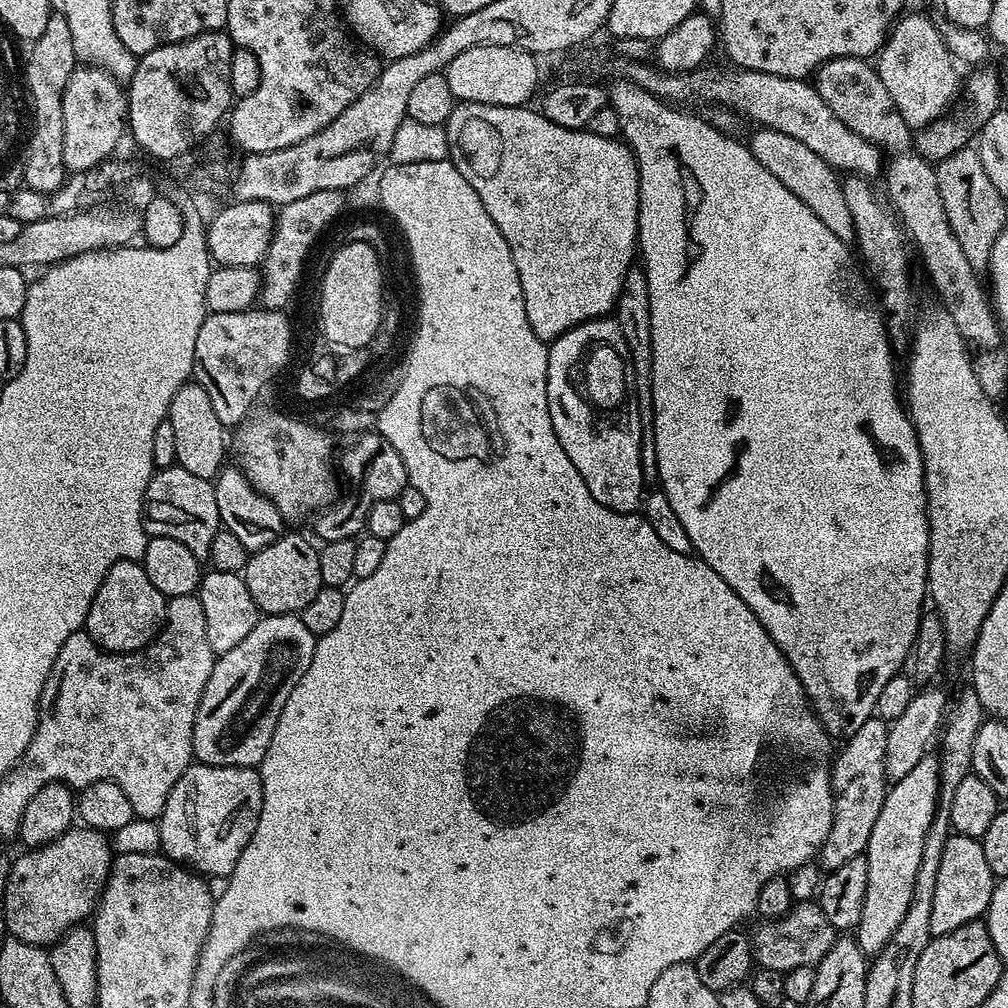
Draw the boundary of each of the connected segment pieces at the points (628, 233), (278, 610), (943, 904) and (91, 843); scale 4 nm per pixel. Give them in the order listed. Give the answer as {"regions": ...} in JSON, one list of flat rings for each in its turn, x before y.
{"regions":[[[460,102,452,109,446,129,448,132,449,152,447,159,474,186,478,198,482,198,482,206,486,206,486,214,494,218,498,230,502,230,502,238,506,238,506,246,510,246,510,254,514,254,514,267,518,270,518,282,522,286,522,302,526,302,526,322,530,322,530,330,538,334,545,342,557,340,566,330,578,326,587,320,599,320,607,317,616,307,616,299,622,290,624,275,633,267,638,256,638,214,640,213,640,167,636,164,636,155,623,139,598,138,598,134,579,128,567,128,550,122,544,113,532,106,490,106,470,102]],[[285,534,279,536,274,542,270,542,270,546,249,555,242,575,246,582,246,590,250,590,250,598,254,598,254,602,260,607,261,613,270,616,300,614,303,613,306,606,310,606,314,594,318,594,318,590,322,587,322,570,318,570,320,554,317,545,311,539,309,540,304,536]],[[949,835,946,850,938,862,938,882,934,885,934,906,930,910,930,930,933,936,950,934,958,926,980,920,987,913,992,897,994,877,975,836]],[[73,826,54,842,21,853,12,860,10,882,6,882,6,898,2,902,8,934,13,940,51,946,95,913,96,901,112,872,114,849,105,833]]]}

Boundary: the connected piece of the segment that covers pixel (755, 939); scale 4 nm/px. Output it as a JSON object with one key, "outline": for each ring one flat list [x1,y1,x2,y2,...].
{"outline":[[796,902,791,910,775,922,761,923,756,933,751,933,752,954,760,968,775,972,789,972,798,966,813,967,830,950,838,939,838,929,826,922,819,903]]}

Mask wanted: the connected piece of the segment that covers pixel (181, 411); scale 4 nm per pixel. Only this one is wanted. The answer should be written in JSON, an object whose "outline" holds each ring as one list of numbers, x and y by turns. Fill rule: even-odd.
{"outline":[[195,382,183,384,170,402,166,419,174,430,174,454,179,468,190,470,190,474,198,478,215,481,221,468,225,467,224,451,229,451,230,440,227,435,224,437,226,426,218,422,218,413,202,385]]}

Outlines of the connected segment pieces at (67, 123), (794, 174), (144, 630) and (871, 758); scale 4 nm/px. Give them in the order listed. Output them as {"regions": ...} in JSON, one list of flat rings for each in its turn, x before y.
{"regions":[[[78,66,70,74,70,82,66,82,66,90,62,94,62,158,65,169,69,173,85,172,97,168,113,155,112,152,126,136,128,118,128,97,121,81,109,76,103,68,95,66]],[[757,127,756,133,752,137,747,137,748,149,790,190,790,194,795,194,806,206,810,206,810,211,835,234,837,238,842,238,842,242,851,245,856,239,854,230,854,218,850,218,850,206,846,206,846,194,841,177,835,168,832,168,822,158,814,154,814,151,803,142,798,142,797,138,792,138,787,134,782,134,778,130]],[[119,560,102,578,94,602,90,602,88,616,84,619,92,641,105,652,139,652,156,639,168,615,168,600,158,586,146,578,143,563,134,560]],[[879,718,862,722,862,727,853,736,847,737,839,745,832,769,832,825,826,842,820,848,818,864,825,873,838,870,850,858,864,855,870,842,870,830,882,810,884,795,888,793,890,781,886,774,886,734,888,724]]]}

